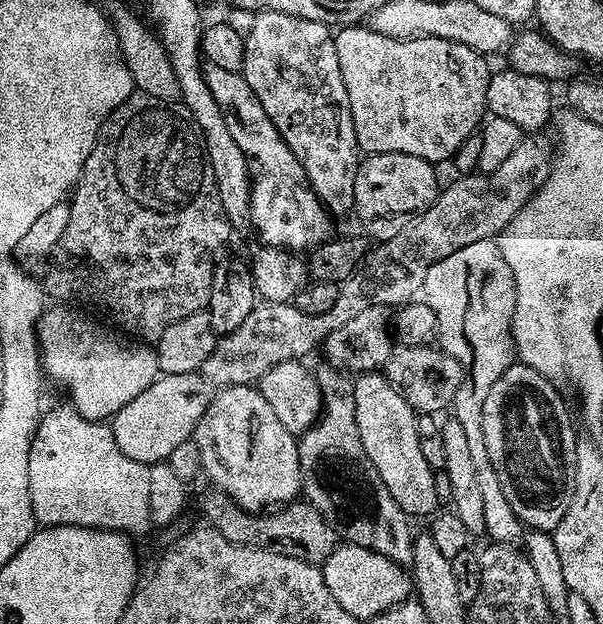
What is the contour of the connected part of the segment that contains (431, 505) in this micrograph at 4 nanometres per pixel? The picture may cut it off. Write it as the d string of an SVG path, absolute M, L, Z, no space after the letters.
M363 373L356 379L359 380L355 383L355 391L353 390L355 423L360 429L369 460L373 461L390 496L407 516L434 516L440 510L439 487L435 484L436 472L427 464L425 453L421 453L417 413L386 374Z

